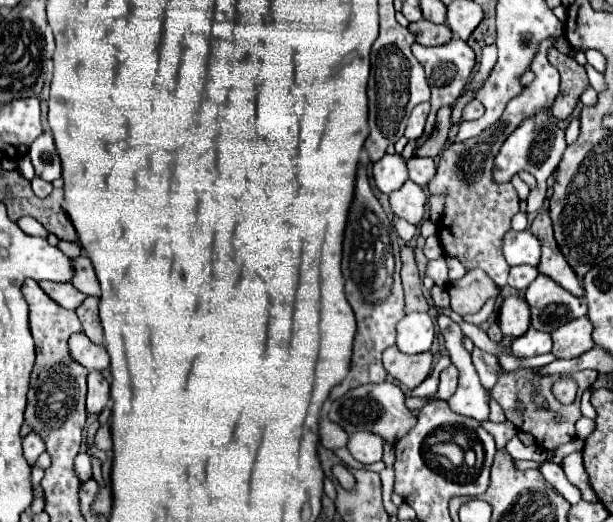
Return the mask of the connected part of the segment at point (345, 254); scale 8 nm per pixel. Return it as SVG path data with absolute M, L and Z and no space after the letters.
M360 163L356 173L356 187L354 199L348 211L348 221L344 229L344 243L342 243L342 275L344 275L344 291L350 307L356 315L356 337L352 347L350 371L342 383L338 383L330 399L340 397L350 387L366 385L366 383L380 383L386 381L388 373L382 367L382 351L396 341L396 321L404 317L404 293L400 285L400 245L398 235L390 219L386 217L382 205L374 197L366 167Z

